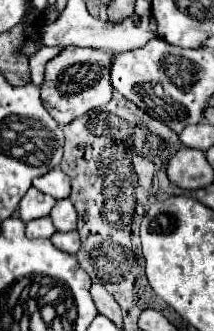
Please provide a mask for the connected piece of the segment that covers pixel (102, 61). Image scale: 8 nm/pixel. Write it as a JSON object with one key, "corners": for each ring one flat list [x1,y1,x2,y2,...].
{"corners":[[68,46,58,56,46,62,44,82,40,86,40,98,50,112,50,116,60,124,68,124,74,118,86,114,92,108,98,108,112,98,110,86,110,54,94,48,76,48]]}

